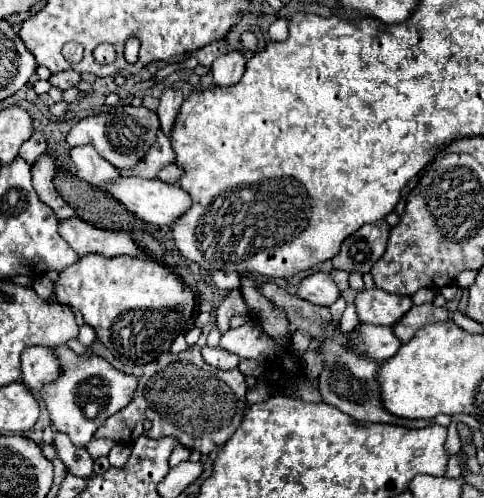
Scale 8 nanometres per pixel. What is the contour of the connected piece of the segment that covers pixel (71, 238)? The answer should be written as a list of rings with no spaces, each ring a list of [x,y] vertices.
[[[78,216],[62,220],[58,226],[60,236],[76,250],[78,256],[100,254],[100,256],[120,256],[128,254],[134,258],[148,258],[144,250],[126,234],[116,230],[96,228]]]

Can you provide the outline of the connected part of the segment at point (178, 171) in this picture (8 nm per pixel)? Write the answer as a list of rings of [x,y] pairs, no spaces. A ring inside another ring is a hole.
[[[170,164],[168,168],[164,168],[164,172],[160,172],[160,180],[164,180],[164,182],[178,182],[180,178],[184,176],[184,170],[180,168],[180,166],[176,166],[176,164]]]

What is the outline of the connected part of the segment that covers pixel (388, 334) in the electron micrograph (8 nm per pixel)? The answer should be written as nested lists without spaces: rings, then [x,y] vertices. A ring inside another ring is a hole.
[[[360,324],[352,332],[352,344],[354,344],[354,350],[360,350],[368,358],[374,358],[380,362],[392,358],[402,346],[402,342],[396,338],[392,328],[380,328],[370,324]]]

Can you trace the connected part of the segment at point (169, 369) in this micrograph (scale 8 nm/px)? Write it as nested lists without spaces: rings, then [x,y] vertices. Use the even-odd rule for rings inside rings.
[[[100,340],[92,344],[92,352],[108,362],[114,368],[134,374],[138,378],[138,388],[128,406],[112,414],[98,430],[96,438],[114,438],[126,444],[132,444],[138,436],[146,434],[150,438],[174,436],[184,446],[194,448],[202,454],[210,454],[216,446],[226,444],[226,440],[240,426],[246,412],[246,376],[238,370],[218,370],[204,362],[198,348],[188,348],[180,354],[164,352],[146,366],[122,366],[110,360],[110,352]],[[144,420],[152,422],[150,430],[144,430]]]

